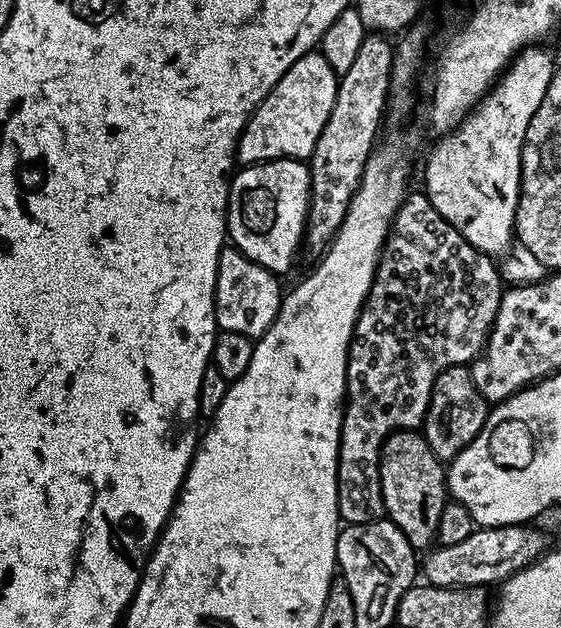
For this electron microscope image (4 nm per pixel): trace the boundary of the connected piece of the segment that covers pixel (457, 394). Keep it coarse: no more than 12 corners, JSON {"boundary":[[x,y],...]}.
{"boundary":[[467,366],[435,380],[421,429],[450,462],[485,426]]}

